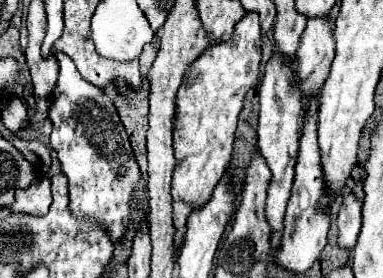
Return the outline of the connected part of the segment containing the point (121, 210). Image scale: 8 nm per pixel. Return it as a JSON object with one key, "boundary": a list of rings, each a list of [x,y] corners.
{"boundary":[[[61,61],[59,79],[51,93],[49,119],[53,123],[49,141],[61,161],[61,173],[67,177],[71,211],[77,217],[99,219],[105,223],[111,241],[119,241],[127,231],[131,193],[139,183],[141,173],[113,101],[105,89],[85,81],[73,63]]]}

